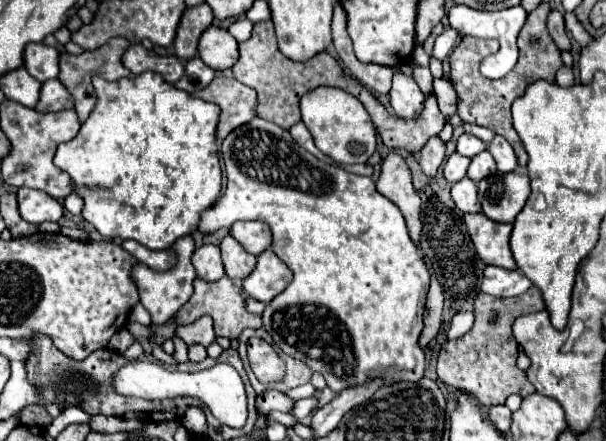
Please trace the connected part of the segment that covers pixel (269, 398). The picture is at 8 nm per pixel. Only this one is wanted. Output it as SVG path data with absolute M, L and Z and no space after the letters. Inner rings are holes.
M266 391L262 397L256 399L256 407L262 415L268 415L270 411L290 413L294 409L294 399L290 399L288 395L280 391Z

